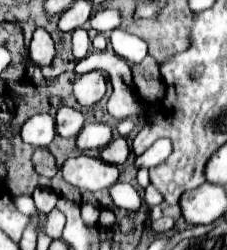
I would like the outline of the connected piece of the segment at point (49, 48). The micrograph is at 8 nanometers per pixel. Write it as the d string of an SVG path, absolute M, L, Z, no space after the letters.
M43 27L35 29L29 49L31 49L31 61L35 65L39 65L39 67L49 65L53 61L53 57L55 57L55 43L53 43L51 35Z

